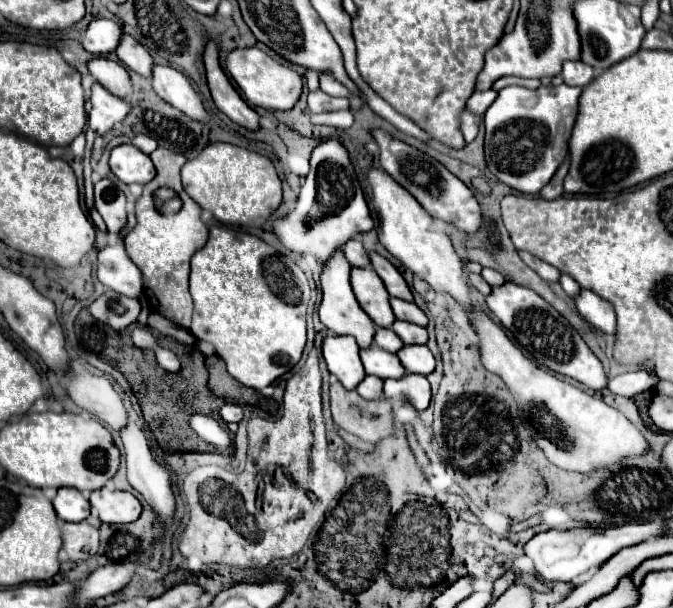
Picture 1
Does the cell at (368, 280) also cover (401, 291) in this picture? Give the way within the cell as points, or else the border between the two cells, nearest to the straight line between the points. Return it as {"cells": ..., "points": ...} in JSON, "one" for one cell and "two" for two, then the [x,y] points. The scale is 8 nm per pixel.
{"cells":"two","points":[[371,267],[372,269],[374,269],[374,271],[376,271],[378,277],[382,280],[382,283],[384,283],[384,287],[388,292],[389,298]]}

